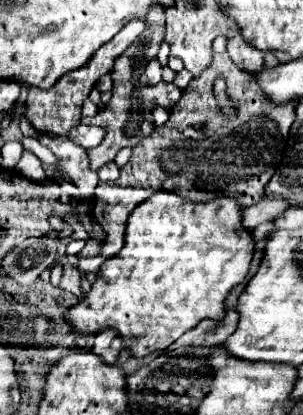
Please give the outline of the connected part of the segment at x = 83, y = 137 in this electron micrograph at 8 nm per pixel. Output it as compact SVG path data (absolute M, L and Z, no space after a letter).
M78 124L78 126L74 126L68 132L68 138L74 144L78 144L78 146L82 146L86 150L92 148L92 146L96 146L104 136L106 136L106 132L104 132L102 126L82 126L82 124Z

